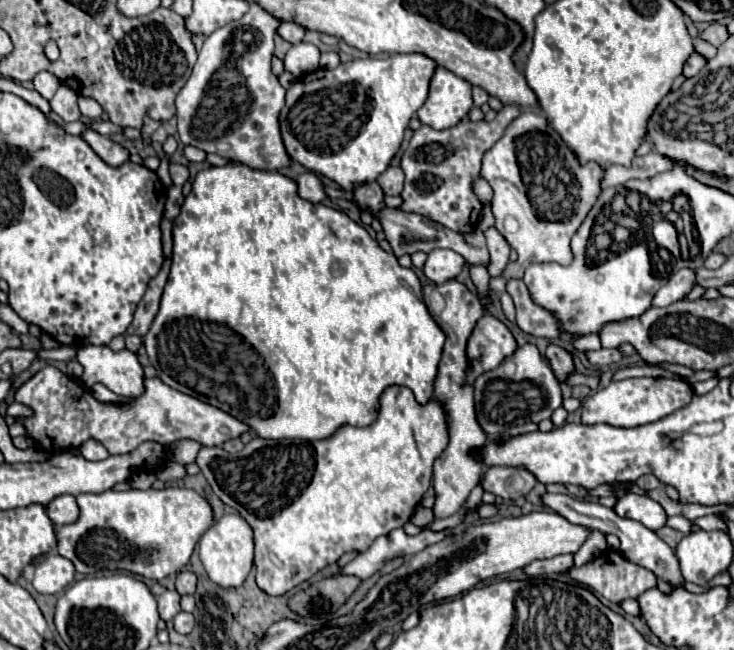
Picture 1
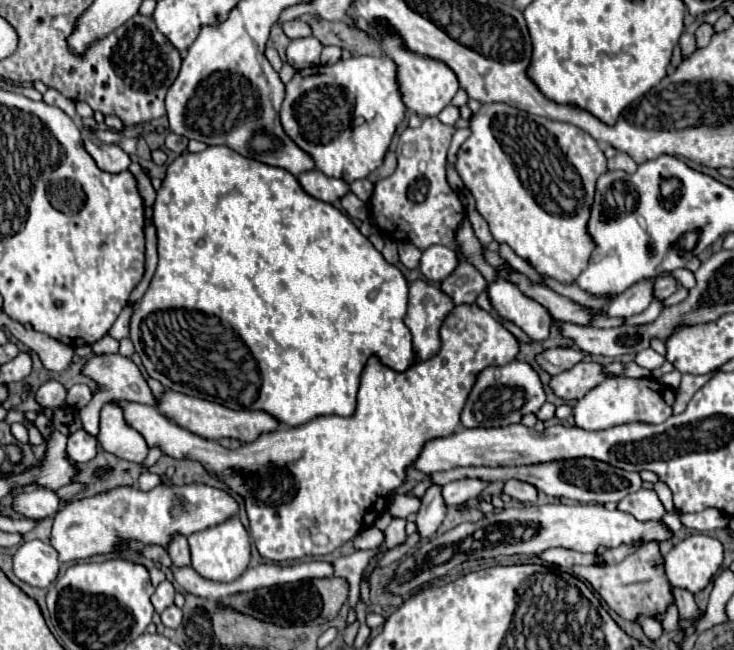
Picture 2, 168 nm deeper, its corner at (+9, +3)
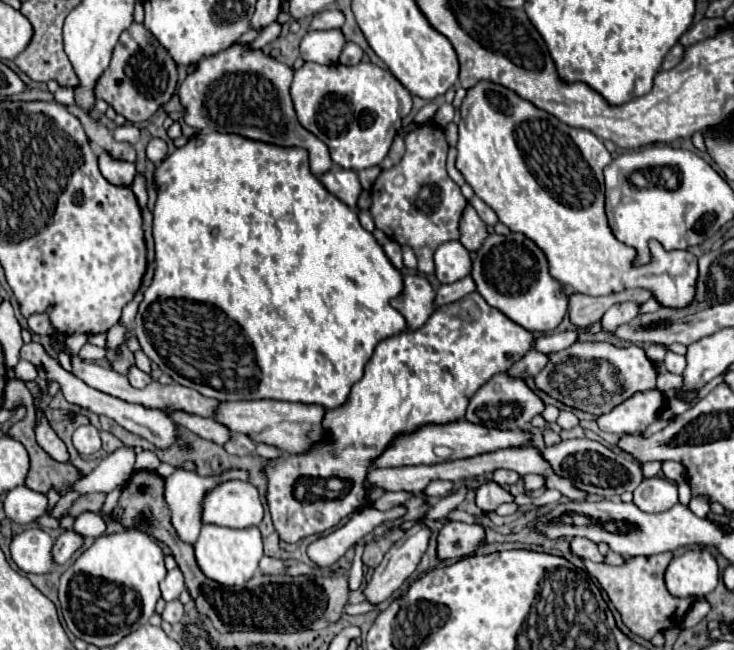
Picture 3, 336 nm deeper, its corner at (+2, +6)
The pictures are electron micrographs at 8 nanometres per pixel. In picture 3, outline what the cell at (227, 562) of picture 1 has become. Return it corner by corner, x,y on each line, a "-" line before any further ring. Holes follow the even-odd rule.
204,524
200,530
200,538
194,546
196,560
200,570
214,582
224,586
238,586
248,582
258,570
258,562
262,554
262,538
256,526
250,528
224,528
216,524

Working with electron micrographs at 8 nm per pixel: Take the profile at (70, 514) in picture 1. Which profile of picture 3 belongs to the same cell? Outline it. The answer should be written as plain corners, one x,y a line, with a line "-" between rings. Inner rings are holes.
16,486
6,494
4,512
12,522
18,524
32,524
38,516
46,514
48,498
46,494
34,492
26,486

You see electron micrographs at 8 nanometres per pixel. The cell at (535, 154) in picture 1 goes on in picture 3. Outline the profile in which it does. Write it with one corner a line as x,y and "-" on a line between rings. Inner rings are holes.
478,82
474,88
468,90
468,96
466,100
462,102
462,120
458,124
458,130
460,130
460,138
458,138
458,160
456,160
456,168
464,174
466,182
472,186
474,194
478,198
482,198
498,216
498,220
508,226
512,232
520,232
524,234
526,238
530,238
532,242
536,242
536,246
540,246
540,250
544,250
546,258
548,258
548,270
550,274
562,282
564,286
570,286
574,292
578,294
588,294
588,296
604,296
604,294
612,294
612,292
620,292
624,288
648,288
652,290
654,298
662,304
662,306
672,306
672,308
682,308
686,304
692,302
694,298
694,286
696,286
696,278
698,278
698,260
694,254
690,254
688,250
672,250
672,252
666,252
658,242
650,242
650,252
652,252
652,262
646,264
646,266
640,266
640,268
634,268
632,266
632,260
636,256
636,252
618,242
614,238
614,234
610,232
610,226
606,222
606,214
604,214
604,176
602,176
602,170
604,166
608,166
608,162
612,162
612,156
610,152
606,150
606,146
602,144
602,140
598,136
594,136
590,130
584,130
584,128
572,128
564,122
560,122
558,118
554,118
552,114
548,112
542,112
540,108
536,108
534,104
522,100
516,92
508,90
508,88
502,88
502,86
496,86
492,82

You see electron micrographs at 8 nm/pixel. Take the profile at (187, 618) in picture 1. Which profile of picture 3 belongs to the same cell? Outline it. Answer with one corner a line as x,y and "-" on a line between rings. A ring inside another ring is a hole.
172,600
172,602
168,602
168,604
166,604
166,610
162,612
162,620
170,622
170,624
180,622
182,616
184,616
184,606
182,606
180,600

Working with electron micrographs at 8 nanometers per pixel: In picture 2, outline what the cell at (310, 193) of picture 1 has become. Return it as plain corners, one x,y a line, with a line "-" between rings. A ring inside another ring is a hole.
313,169
309,173
301,173
297,179
309,195
313,195
315,199
321,199
325,203
333,203
349,193
349,185
343,179
327,177
325,173
321,173
317,169

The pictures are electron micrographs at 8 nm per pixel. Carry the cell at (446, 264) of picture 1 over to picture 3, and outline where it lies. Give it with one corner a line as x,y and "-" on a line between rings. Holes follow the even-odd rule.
444,242
434,252
434,264
436,264
436,278
442,284
456,282
470,274
472,260
468,250
460,242

